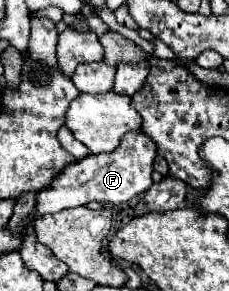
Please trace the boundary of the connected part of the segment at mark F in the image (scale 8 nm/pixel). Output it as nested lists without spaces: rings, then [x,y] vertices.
[[[127,132],[127,136],[123,136],[115,152],[97,154],[97,156],[91,154],[79,160],[77,164],[71,164],[65,172],[61,172],[61,176],[55,178],[55,182],[47,190],[39,192],[35,216],[59,212],[65,208],[85,206],[87,202],[93,202],[93,200],[121,204],[143,194],[153,184],[151,172],[153,172],[155,154],[157,154],[157,148],[151,138],[143,136],[143,132]]]

